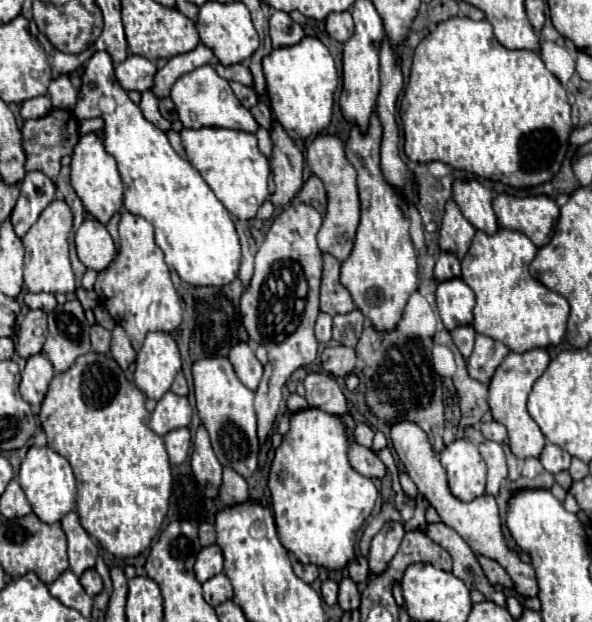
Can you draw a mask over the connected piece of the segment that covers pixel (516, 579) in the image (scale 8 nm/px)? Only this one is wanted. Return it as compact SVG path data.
M397 421L395 425L391 425L391 441L393 441L393 449L395 449L401 465L405 467L407 475L415 481L417 489L429 501L429 505L433 505L437 509L441 521L445 525L449 525L451 529L455 529L461 535L461 539L473 549L473 553L497 561L513 579L515 591L519 595L523 595L525 598L536 597L539 589L533 566L521 561L519 553L507 545L495 497L483 495L483 497L477 497L477 501L473 501L473 503L459 501L449 491L447 473L441 467L439 459L435 457L435 451L433 451L433 445L431 445L427 433L423 433L423 429L419 429L419 425L415 425L415 421Z

